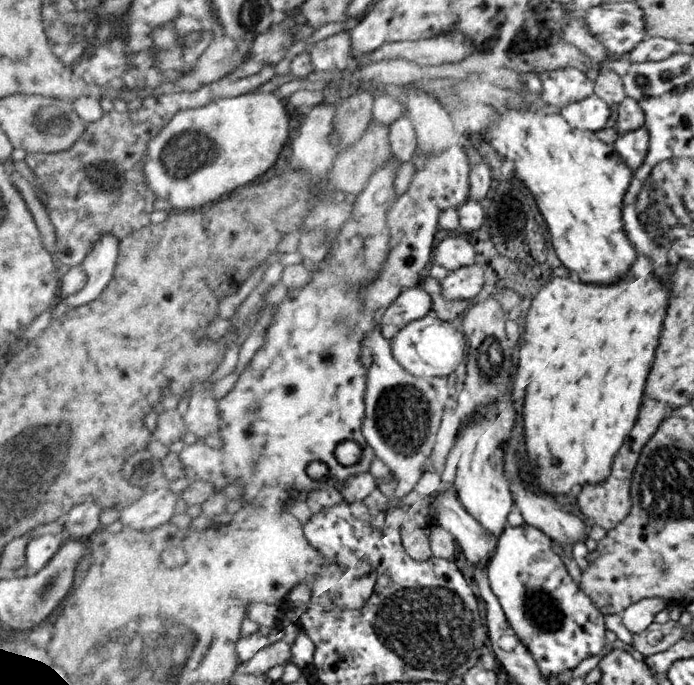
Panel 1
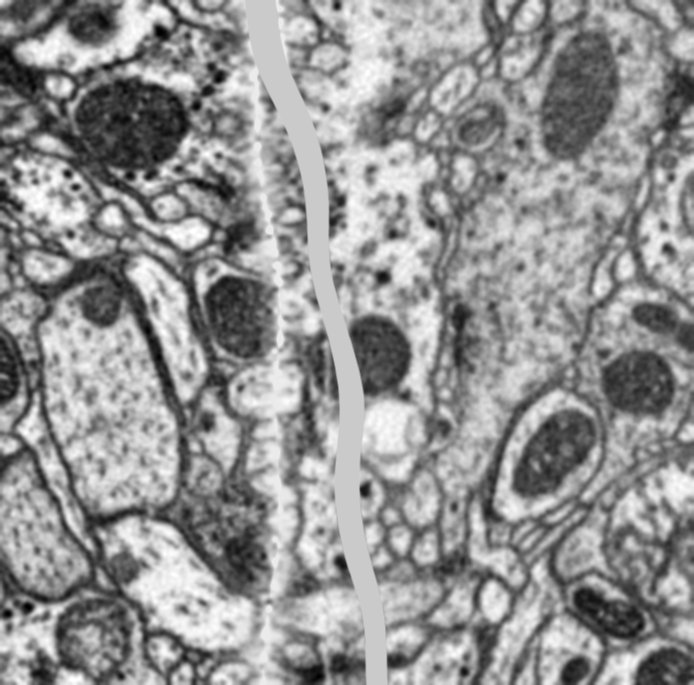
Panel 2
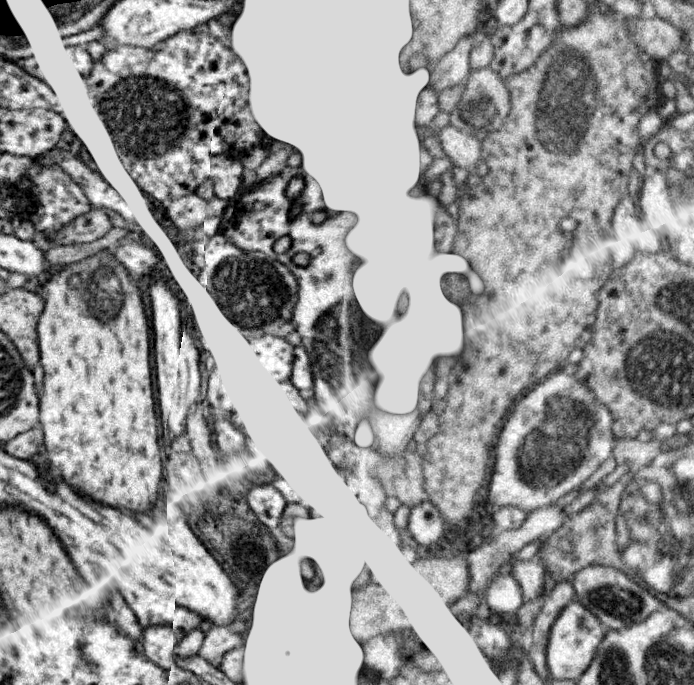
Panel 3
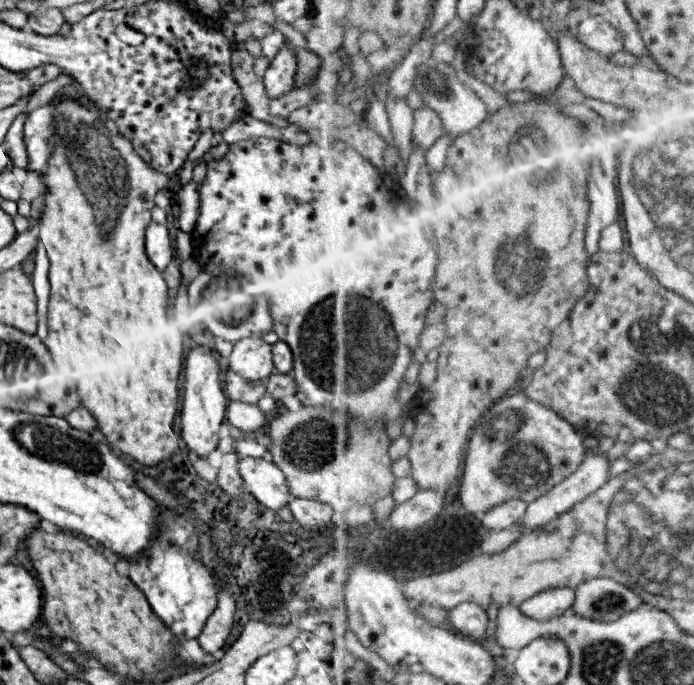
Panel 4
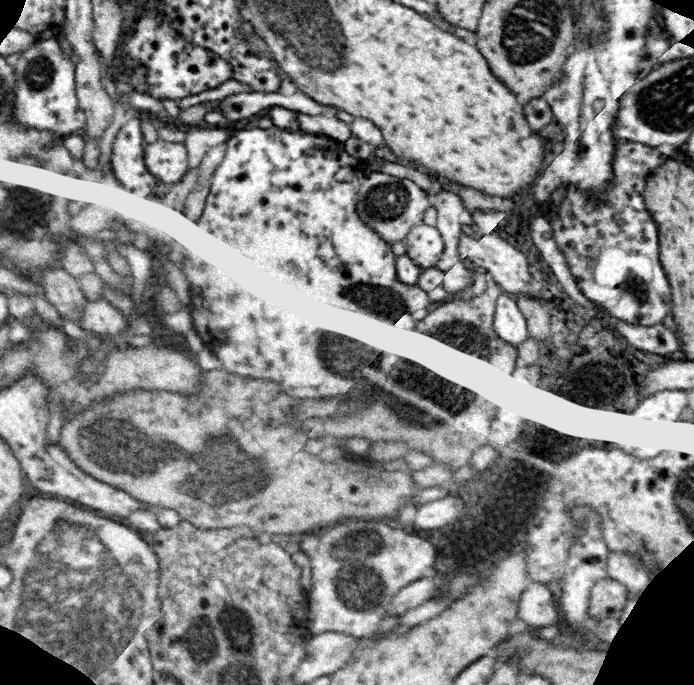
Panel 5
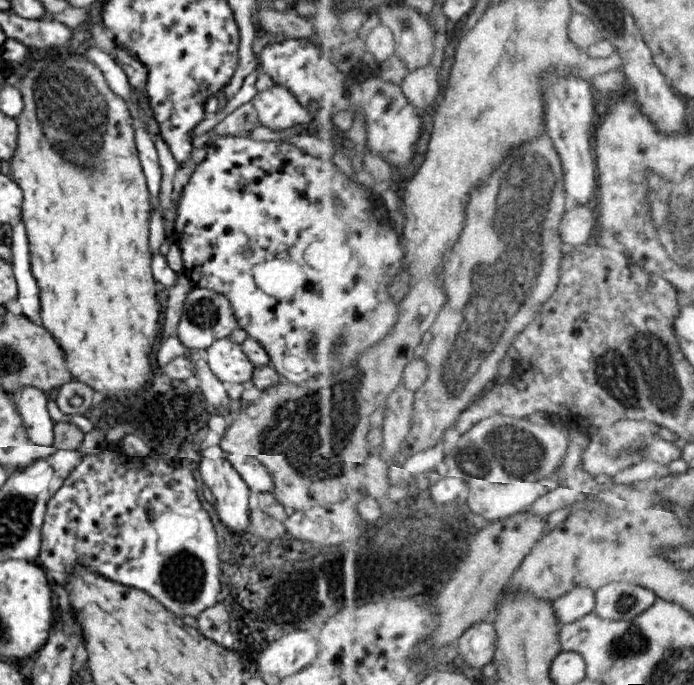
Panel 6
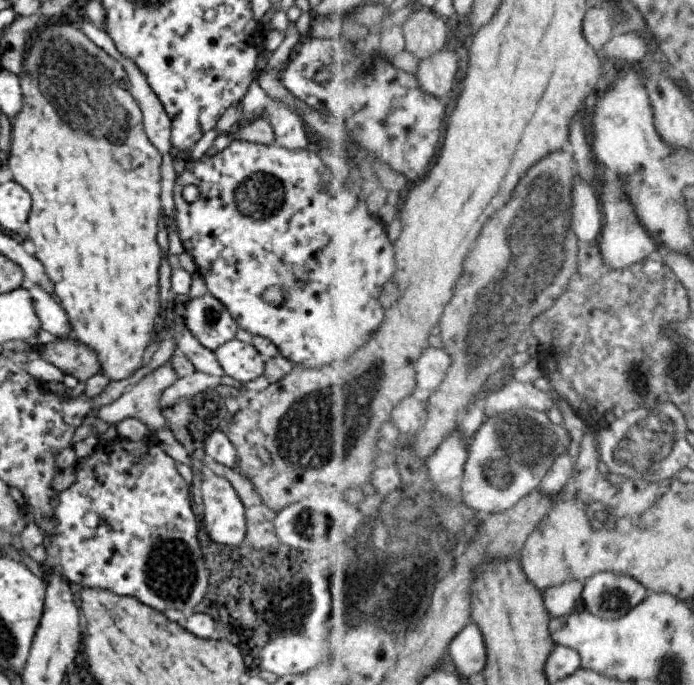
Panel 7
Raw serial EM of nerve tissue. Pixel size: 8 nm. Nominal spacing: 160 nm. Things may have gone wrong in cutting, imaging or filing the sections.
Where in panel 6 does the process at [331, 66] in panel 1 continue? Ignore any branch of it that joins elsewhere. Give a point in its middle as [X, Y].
[479, 645]

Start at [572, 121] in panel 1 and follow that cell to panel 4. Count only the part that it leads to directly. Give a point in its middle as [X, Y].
[276, 668]

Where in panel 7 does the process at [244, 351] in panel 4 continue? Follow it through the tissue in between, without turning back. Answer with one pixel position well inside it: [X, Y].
[240, 361]

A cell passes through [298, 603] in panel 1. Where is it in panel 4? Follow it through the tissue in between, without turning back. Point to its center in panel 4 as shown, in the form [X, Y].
[146, 89]

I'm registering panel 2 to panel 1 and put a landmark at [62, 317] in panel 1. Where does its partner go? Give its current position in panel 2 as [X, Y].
[617, 237]

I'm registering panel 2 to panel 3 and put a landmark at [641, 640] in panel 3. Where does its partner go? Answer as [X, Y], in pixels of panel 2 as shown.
[633, 652]

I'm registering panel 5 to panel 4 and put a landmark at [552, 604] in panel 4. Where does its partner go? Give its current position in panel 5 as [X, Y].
[481, 675]

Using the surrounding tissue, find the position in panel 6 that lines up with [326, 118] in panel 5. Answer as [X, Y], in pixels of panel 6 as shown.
[166, 219]

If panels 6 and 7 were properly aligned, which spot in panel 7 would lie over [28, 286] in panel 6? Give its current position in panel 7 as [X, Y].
[40, 287]

